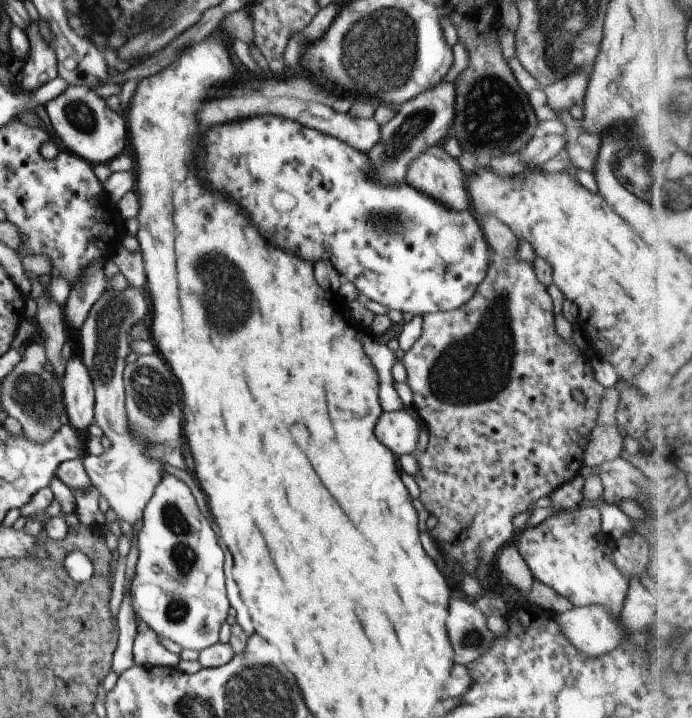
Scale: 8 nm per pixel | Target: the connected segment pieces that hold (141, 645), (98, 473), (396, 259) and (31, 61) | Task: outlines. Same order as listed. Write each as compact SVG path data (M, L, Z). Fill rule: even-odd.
M140 616L133 618L136 623L136 634L133 644L133 656L138 664L167 665L178 668L179 656L164 648L158 640L158 634L142 621Z
M126 286L126 290L116 292L108 287L96 304L88 312L77 339L82 348L80 355L90 378L94 384L95 405L93 422L107 436L112 446L100 456L87 454L82 458L86 474L90 477L93 486L108 500L109 508L116 512L117 518L136 526L143 518L143 512L148 504L158 482L164 478L164 464L156 458L146 454L149 444L134 438L125 407L125 386L123 372L126 370L126 358L132 352L130 330L144 320L148 312L148 302L140 290L134 286ZM144 316L144 318L142 318Z
M256 116L256 118L246 120L246 124L242 120L242 122L212 126L204 134L204 150L206 150L206 154L202 156L202 162L198 162L198 166L200 166L200 174L206 178L206 184L216 186L218 190L228 192L230 196L236 196L240 206L250 214L256 228L260 232L264 232L264 238L268 238L270 242L274 242L280 248L288 248L288 250L298 252L306 260L330 262L330 266L334 266L343 281L351 282L358 289L359 294L364 294L370 300L380 302L386 308L398 309L403 313L412 312L414 315L451 311L466 304L476 292L477 286L485 278L492 256L489 244L481 230L481 222L474 220L470 210L468 212L448 210L448 206L444 208L442 204L434 202L432 198L420 194L406 180L398 186L390 186L390 182L386 182L386 186L380 186L378 182L382 182L382 178L378 178L378 174L374 174L374 162L370 162L366 152L356 150L354 146L342 142L340 138L334 138L334 136L324 134L320 130L310 130L306 126L300 126L294 120L286 120L286 118L280 120L280 116Z
M32 20L26 28L26 36L30 41L30 50L24 60L22 73L22 90L34 92L57 76L58 58L53 44L48 44L39 31L38 20Z

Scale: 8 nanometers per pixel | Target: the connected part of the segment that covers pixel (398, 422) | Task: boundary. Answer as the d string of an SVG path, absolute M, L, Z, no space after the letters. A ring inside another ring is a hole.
M405 408L383 412L376 422L374 432L376 438L399 458L402 455L416 454L421 427L411 411Z

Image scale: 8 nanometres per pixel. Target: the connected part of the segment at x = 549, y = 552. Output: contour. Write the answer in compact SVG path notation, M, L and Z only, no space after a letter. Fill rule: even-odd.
M582 474L576 475L570 482L558 486L554 493L551 493L550 507L553 514L543 520L535 527L527 528L521 532L516 545L516 550L524 558L532 580L537 580L544 586L553 588L558 594L566 597L574 607L592 606L592 604L602 604L618 622L618 626L628 633L622 624L622 606L629 588L629 580L626 580L620 570L616 568L613 561L613 543L602 534L600 530L601 514L596 506L579 507L583 502L584 478Z

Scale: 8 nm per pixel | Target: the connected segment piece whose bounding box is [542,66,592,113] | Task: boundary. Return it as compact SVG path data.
M592 66L576 70L568 78L561 78L552 84L543 86L546 104L558 113L560 110L569 110L573 103L584 102L590 72L592 72Z

